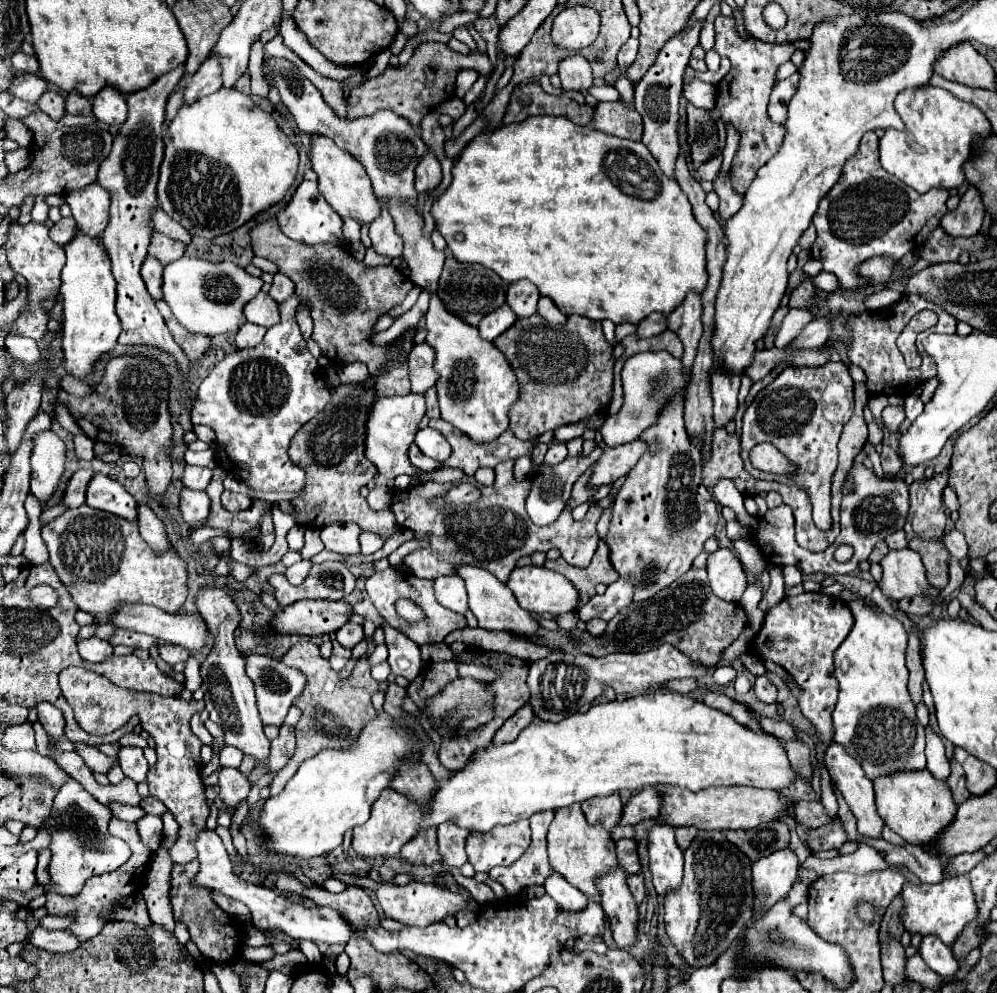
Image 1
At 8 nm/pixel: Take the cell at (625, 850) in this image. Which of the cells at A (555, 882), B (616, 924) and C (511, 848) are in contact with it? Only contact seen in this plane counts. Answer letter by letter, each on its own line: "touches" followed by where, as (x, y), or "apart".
A: apart
B: touches (622, 869)
C: apart

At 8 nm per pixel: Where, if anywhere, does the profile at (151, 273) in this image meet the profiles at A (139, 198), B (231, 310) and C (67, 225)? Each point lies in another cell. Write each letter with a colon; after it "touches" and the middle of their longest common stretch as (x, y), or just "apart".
A: touches (144, 281)
B: touches (162, 283)
C: apart

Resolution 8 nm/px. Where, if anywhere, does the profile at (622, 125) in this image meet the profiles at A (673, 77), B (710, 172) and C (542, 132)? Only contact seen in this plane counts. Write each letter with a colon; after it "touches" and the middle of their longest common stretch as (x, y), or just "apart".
A: touches (642, 120)
B: apart
C: touches (614, 135)

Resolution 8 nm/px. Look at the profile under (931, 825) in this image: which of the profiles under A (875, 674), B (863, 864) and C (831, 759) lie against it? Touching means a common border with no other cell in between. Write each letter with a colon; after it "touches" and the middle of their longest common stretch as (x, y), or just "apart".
A: touches (899, 772)
B: apart
C: touches (876, 805)

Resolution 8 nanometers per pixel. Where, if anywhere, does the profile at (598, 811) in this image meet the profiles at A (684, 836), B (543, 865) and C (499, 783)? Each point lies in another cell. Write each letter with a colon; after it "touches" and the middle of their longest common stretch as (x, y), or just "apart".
A: apart
B: apart
C: touches (599, 796)

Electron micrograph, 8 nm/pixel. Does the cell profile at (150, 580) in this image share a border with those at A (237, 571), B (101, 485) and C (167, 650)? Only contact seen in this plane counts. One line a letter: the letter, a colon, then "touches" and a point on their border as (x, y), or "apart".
A: apart
B: touches (109, 513)
C: apart

